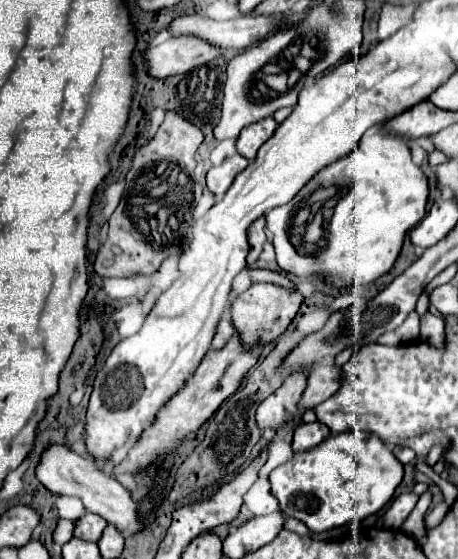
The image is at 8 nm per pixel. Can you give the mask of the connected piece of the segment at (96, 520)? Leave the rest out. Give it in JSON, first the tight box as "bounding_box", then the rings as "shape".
{"bounding_box":[74,512,108,542],"shape":[[[86,512],[82,518],[78,518],[78,522],[76,522],[76,530],[74,530],[74,536],[80,538],[80,540],[98,542],[106,526],[108,526],[108,522],[102,520],[102,516],[96,516],[96,514]]]}

